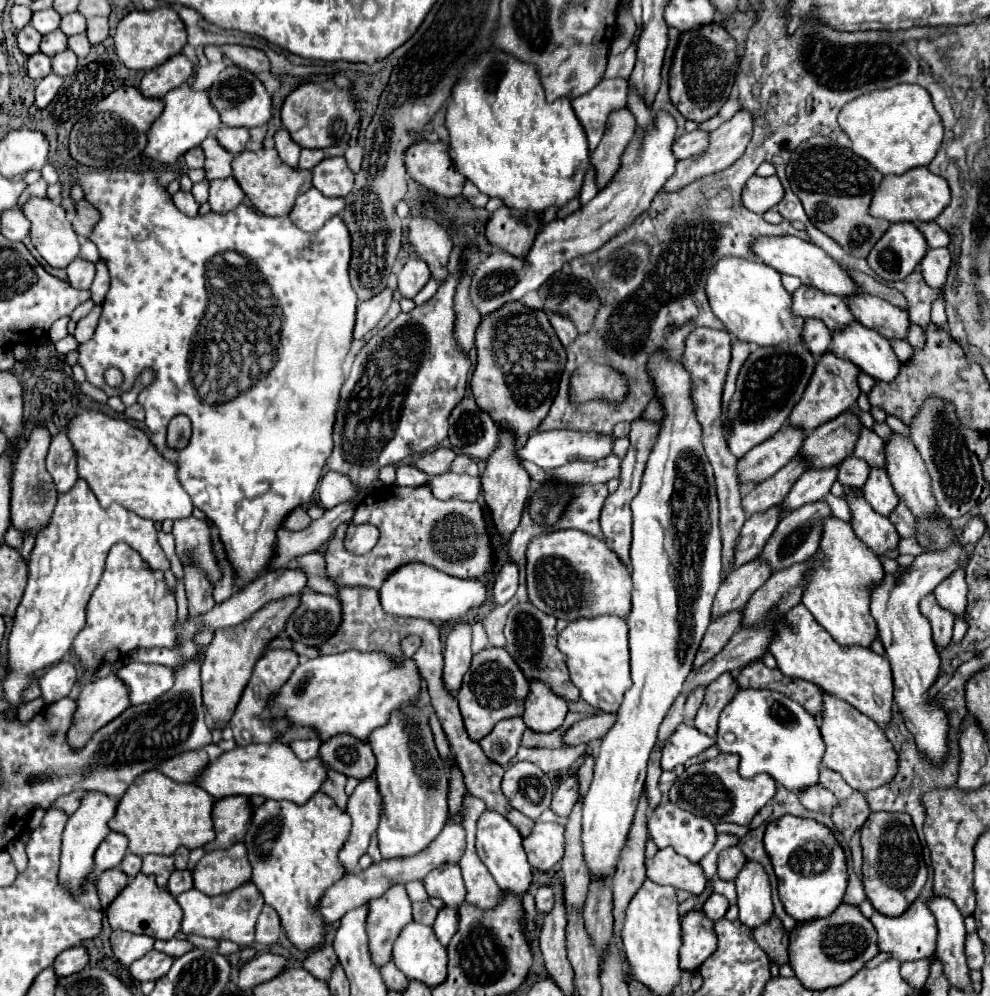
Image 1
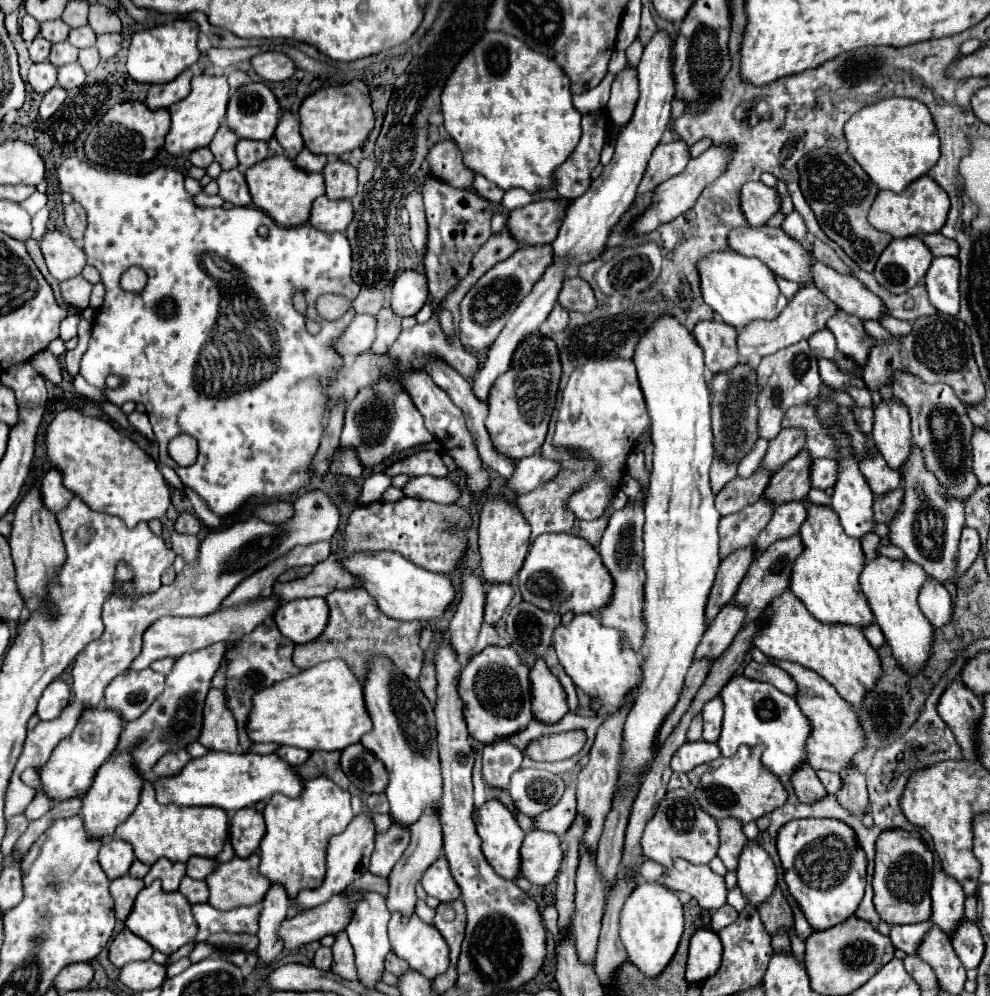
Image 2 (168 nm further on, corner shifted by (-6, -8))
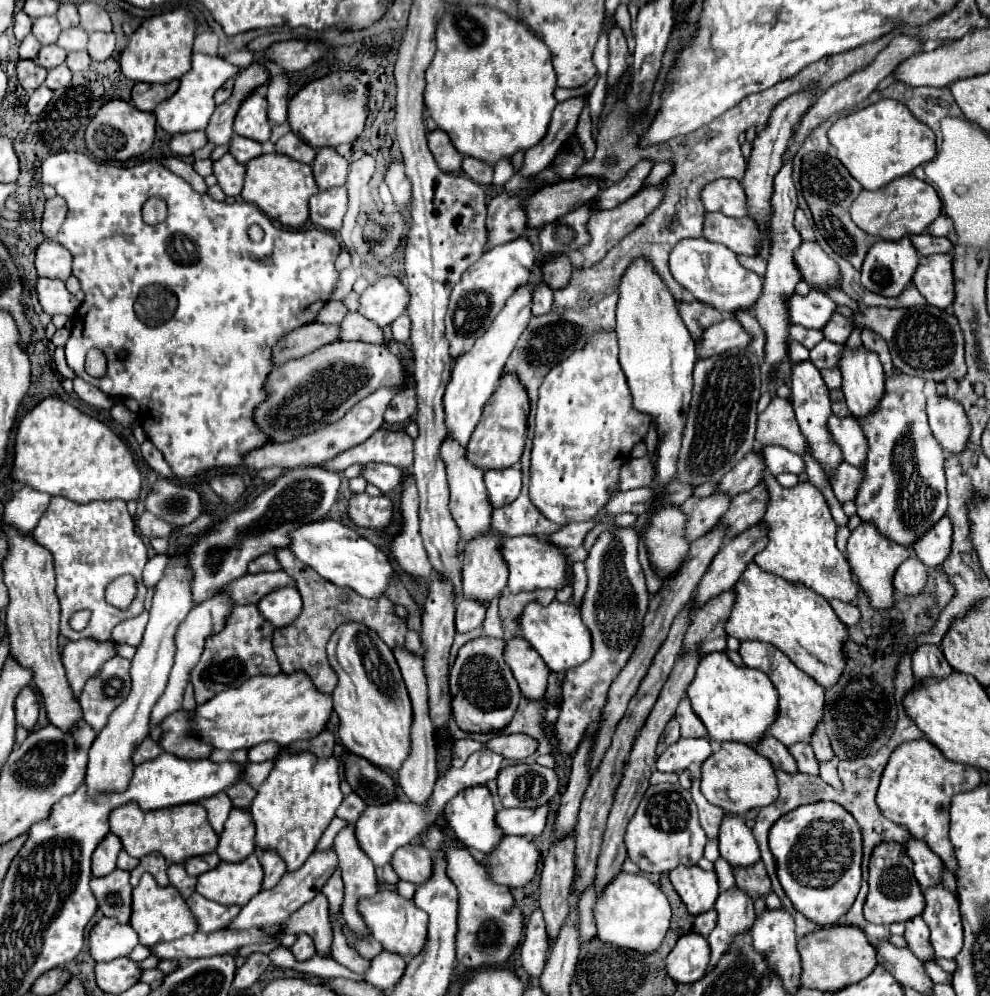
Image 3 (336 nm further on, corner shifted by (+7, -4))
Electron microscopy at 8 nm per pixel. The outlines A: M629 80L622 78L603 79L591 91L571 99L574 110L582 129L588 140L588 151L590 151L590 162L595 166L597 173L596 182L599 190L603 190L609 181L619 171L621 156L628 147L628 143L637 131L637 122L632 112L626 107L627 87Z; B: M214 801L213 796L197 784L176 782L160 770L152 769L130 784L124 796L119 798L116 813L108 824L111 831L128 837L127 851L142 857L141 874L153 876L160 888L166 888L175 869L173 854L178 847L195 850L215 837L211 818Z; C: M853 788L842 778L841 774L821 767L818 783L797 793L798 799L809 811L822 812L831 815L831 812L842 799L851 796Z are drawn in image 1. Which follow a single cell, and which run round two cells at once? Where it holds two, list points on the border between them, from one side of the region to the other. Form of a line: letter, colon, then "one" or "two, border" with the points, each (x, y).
A: two, border (625, 105), (610, 112), (601, 140), (590, 152)
B: two, border (172, 856), (150, 853), (142, 857)
C: two, border (818, 783), (823, 785), (839, 800)

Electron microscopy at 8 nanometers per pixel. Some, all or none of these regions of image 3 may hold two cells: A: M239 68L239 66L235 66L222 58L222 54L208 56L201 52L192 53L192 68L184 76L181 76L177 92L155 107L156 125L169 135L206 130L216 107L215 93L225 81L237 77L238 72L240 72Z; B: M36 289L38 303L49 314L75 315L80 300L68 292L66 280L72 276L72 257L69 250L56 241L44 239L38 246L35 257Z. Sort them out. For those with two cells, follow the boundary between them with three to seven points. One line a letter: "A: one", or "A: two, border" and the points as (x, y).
A: one
B: two, border (37, 276), (61, 279), (64, 282)

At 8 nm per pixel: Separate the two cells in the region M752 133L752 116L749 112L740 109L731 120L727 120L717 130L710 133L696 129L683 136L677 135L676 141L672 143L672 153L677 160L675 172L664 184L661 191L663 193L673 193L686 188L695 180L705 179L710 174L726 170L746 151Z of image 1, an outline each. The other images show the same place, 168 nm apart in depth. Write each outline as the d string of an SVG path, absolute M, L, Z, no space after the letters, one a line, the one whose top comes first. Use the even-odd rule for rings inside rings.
M740 109L734 114L731 120L727 120L717 130L709 133L708 146L704 152L696 156L691 156L690 158L685 158L684 160L676 161L674 174L667 180L661 191L663 193L673 193L686 188L686 186L692 184L695 180L705 179L710 174L716 174L716 172L726 170L726 168L732 166L733 162L746 151L752 133L752 116L749 112Z
M696 129L693 132L677 135L677 139L672 143L672 153L677 161L696 156L704 152L708 146L709 132Z

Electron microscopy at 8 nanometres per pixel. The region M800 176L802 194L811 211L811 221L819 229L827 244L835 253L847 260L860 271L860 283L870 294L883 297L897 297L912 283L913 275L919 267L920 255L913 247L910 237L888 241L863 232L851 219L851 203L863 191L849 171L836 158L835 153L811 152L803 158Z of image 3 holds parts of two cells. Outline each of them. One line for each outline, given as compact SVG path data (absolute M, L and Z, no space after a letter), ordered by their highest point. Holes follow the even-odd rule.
M831 151L807 153L802 159L800 185L804 199L811 211L810 216L814 227L819 229L827 244L837 255L845 258L853 265L853 268L860 271L867 252L879 240L878 236L863 232L851 219L850 206L863 191L861 183L849 174L847 168Z
M903 236L901 240L888 241L879 239L867 252L860 269L860 283L870 294L883 297L897 297L905 287L912 283L913 275L919 267L920 255L913 247L910 237Z

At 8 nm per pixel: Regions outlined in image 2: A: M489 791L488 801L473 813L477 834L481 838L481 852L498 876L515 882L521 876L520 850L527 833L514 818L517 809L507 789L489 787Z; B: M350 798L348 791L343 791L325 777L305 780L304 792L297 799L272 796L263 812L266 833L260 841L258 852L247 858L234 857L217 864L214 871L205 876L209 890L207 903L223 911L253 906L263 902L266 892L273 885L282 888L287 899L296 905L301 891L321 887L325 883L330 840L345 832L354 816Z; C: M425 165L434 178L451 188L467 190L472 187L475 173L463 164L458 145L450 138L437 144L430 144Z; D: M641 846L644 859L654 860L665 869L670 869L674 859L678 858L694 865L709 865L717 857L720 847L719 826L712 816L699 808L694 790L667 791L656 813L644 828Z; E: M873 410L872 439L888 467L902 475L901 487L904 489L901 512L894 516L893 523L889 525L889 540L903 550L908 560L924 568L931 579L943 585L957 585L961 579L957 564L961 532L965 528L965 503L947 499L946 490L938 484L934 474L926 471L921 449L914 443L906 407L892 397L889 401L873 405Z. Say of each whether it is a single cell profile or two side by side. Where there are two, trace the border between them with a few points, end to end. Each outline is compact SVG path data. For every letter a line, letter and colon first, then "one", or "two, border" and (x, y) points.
A: two, border (490, 798), (500, 802), (513, 815)
B: two, border (258, 852), (257, 871), (271, 884)
C: one
D: one
E: two, border (914, 444), (911, 460), (905, 467), (902, 475)

